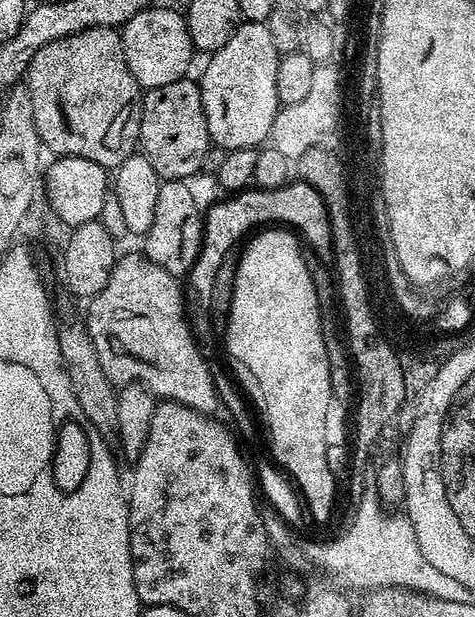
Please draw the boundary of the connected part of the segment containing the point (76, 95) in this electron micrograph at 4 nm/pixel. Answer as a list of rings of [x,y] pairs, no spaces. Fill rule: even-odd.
[[[115,28],[111,29],[87,29],[78,31],[74,35],[66,35],[54,43],[46,43],[34,56],[32,62],[28,64],[26,74],[26,84],[28,86],[28,98],[32,104],[33,123],[40,136],[40,144],[45,150],[53,149],[53,154],[62,157],[81,157],[90,159],[90,163],[98,163],[103,169],[112,171],[117,165],[121,165],[126,158],[133,156],[137,152],[140,140],[140,103],[142,100],[142,90],[140,84],[130,75],[130,67],[126,67],[126,55],[122,51],[122,39]]]

